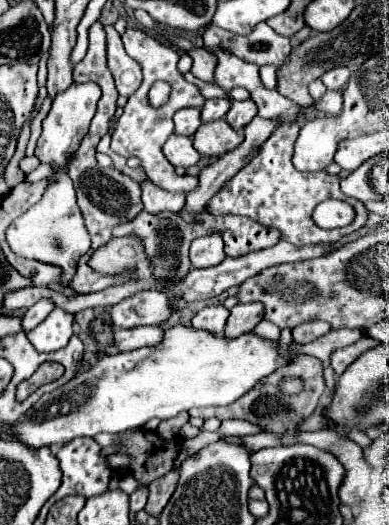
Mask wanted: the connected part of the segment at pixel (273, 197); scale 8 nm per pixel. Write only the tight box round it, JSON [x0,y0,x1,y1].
[209,123,367,247]

